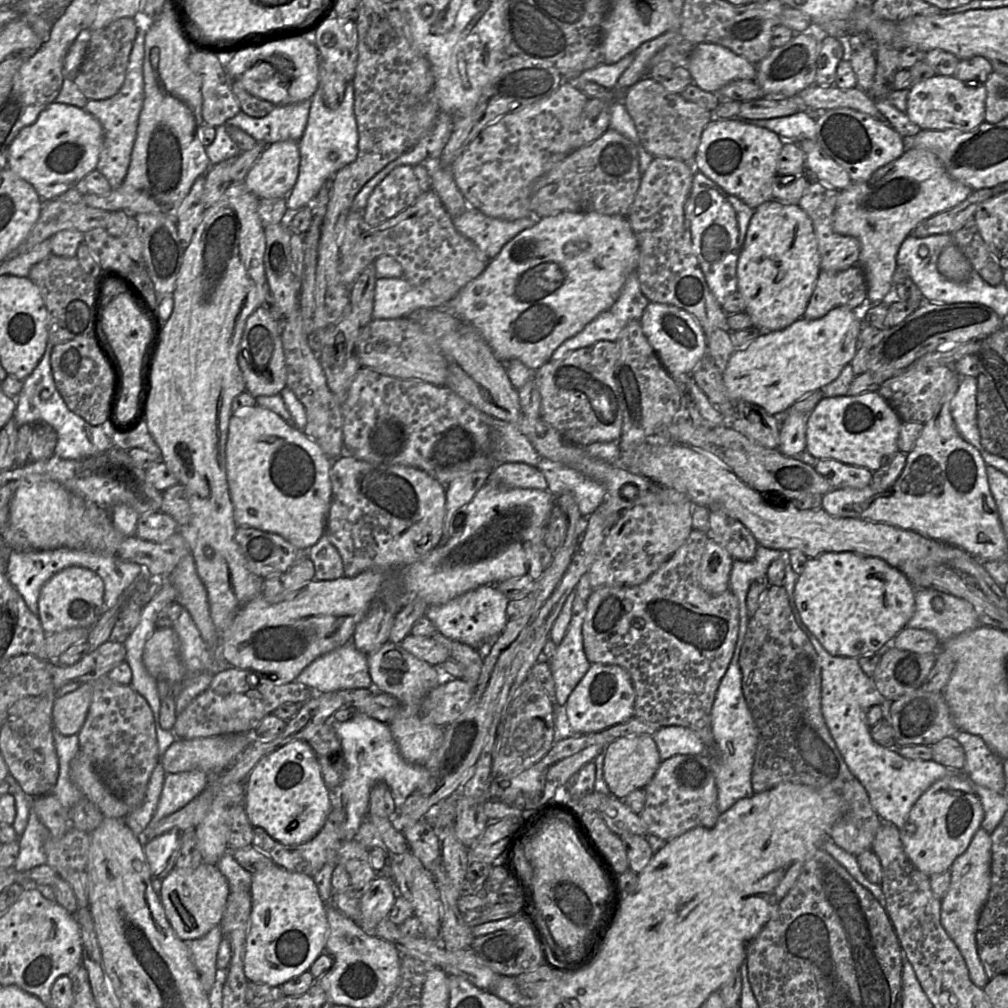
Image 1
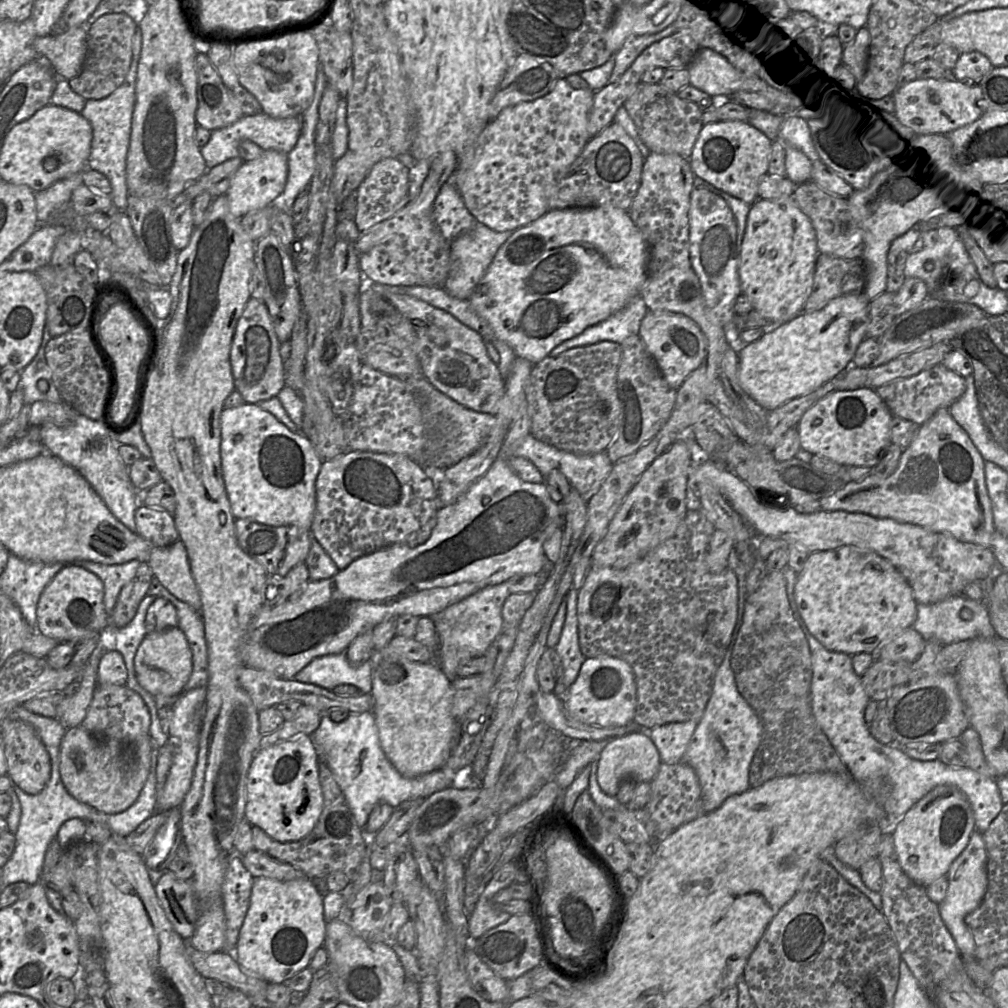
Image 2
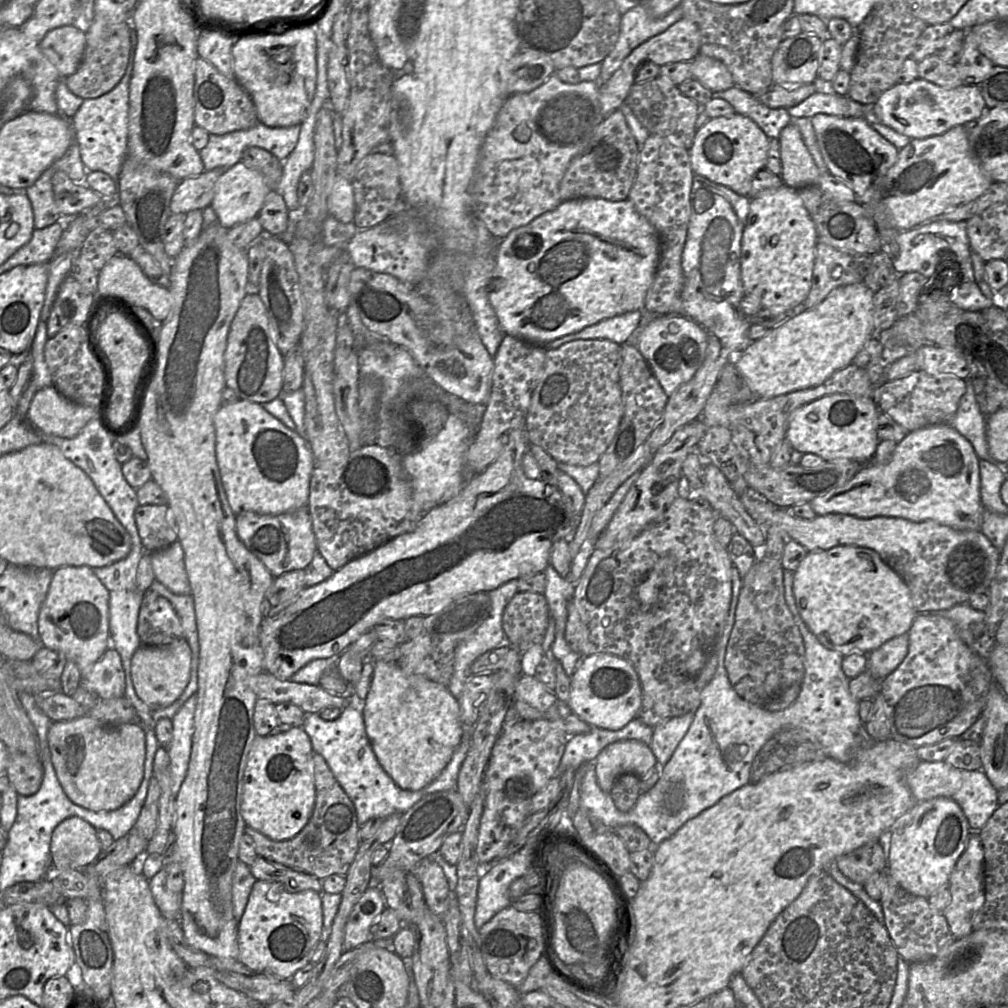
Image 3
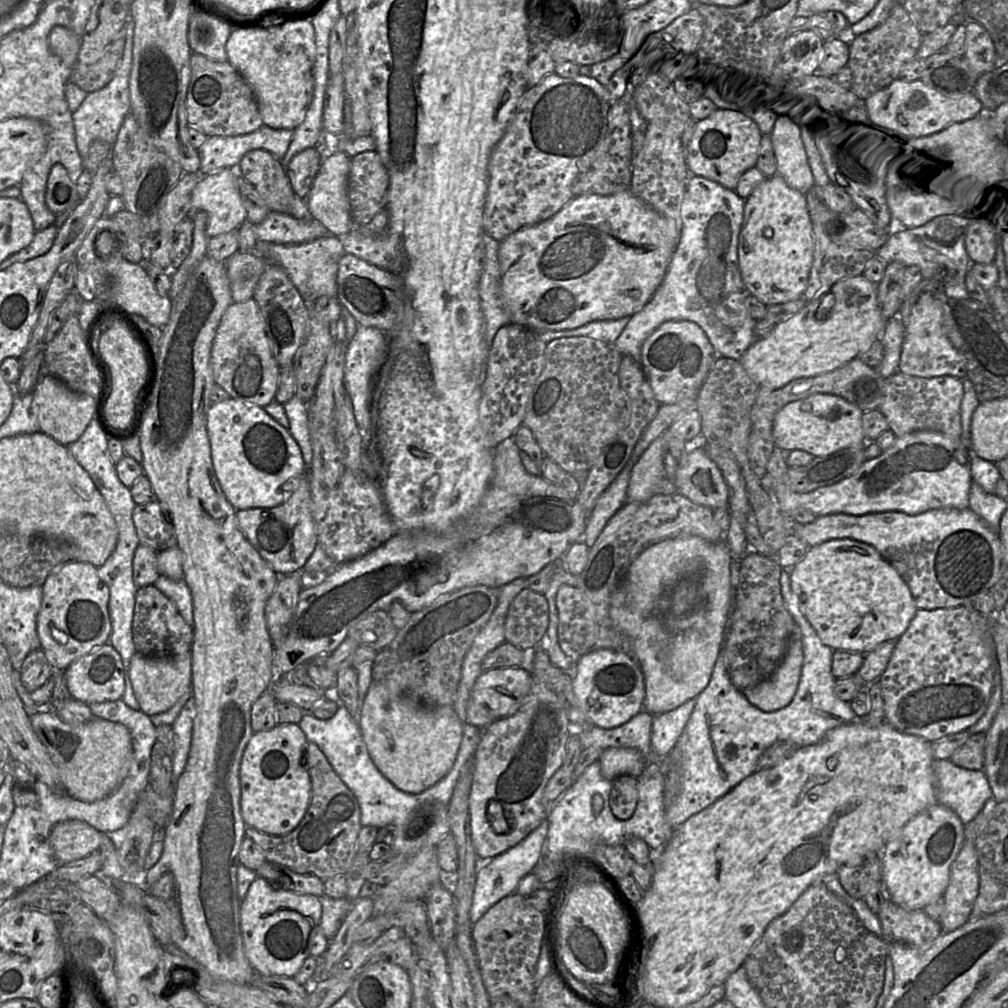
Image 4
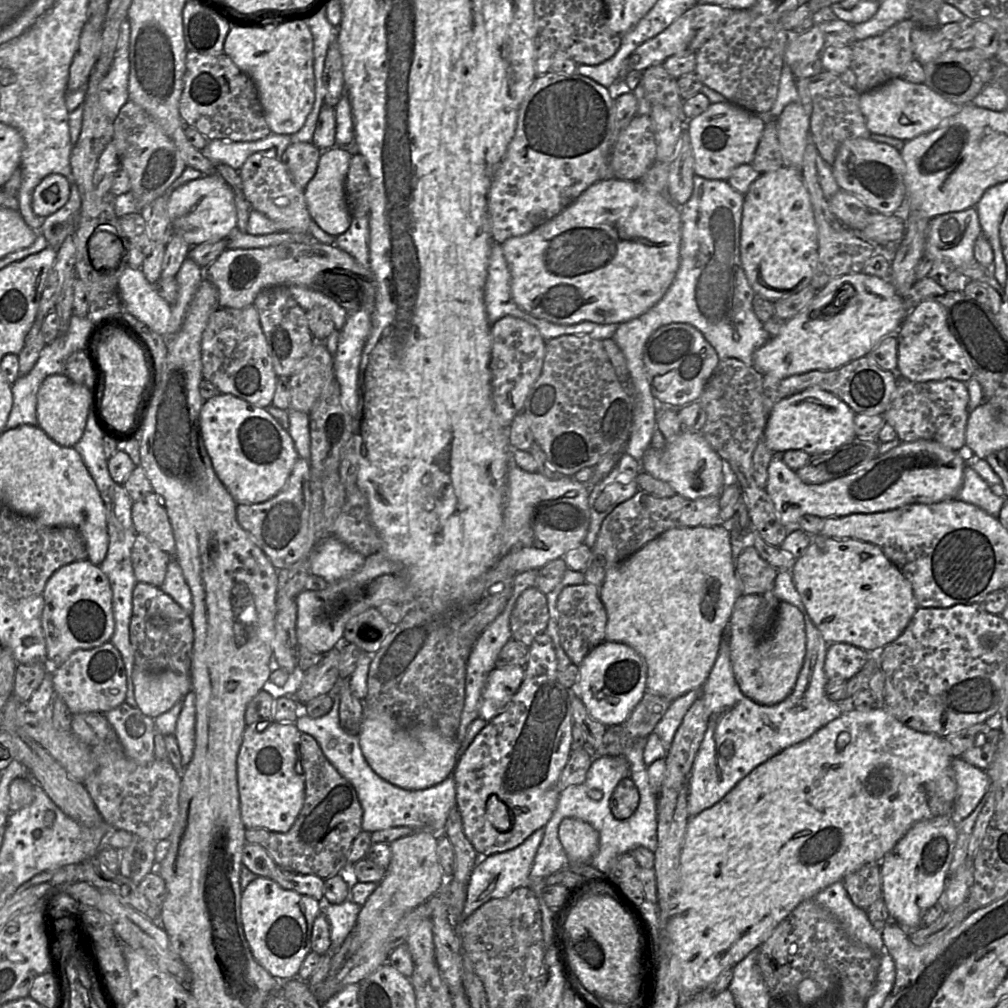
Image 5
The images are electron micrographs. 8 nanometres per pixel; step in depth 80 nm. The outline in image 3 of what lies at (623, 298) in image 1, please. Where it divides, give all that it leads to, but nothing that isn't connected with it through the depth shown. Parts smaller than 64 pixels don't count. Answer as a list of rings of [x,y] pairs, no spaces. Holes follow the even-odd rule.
[[[635,310],[605,319],[579,332],[554,339],[543,346],[545,350],[554,349],[570,341],[588,339],[607,339],[623,345],[638,327],[642,313],[643,310]]]

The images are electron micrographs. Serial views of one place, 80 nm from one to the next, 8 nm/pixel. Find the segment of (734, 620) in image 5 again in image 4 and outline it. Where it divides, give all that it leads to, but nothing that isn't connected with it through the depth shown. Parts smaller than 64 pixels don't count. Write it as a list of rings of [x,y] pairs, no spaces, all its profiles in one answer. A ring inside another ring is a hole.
[[[797,624],[788,639],[785,655],[770,676],[743,691],[745,698],[762,711],[770,712],[788,705],[798,686],[802,663],[803,645]]]

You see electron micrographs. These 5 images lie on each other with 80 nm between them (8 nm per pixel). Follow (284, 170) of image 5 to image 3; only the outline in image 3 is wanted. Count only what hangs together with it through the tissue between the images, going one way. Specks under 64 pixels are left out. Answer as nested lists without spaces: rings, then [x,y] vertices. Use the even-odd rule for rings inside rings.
[[[249,147],[242,154],[243,164],[258,171],[271,191],[277,191],[283,174],[283,162],[259,147]]]

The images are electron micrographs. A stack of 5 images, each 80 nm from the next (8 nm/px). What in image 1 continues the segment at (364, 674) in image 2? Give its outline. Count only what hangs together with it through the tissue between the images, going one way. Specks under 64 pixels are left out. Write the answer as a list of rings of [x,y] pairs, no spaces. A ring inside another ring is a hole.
[[[351,642],[314,660],[294,682],[321,693],[356,688],[373,689],[367,655],[358,651]]]

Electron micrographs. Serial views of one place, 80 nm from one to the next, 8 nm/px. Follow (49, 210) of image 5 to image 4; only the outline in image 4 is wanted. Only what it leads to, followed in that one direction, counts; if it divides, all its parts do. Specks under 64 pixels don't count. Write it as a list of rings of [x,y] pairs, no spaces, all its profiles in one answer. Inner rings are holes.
[[[56,164],[52,167],[46,186],[45,202],[56,216],[69,209],[75,209],[79,203],[76,184],[70,180],[67,170]]]

